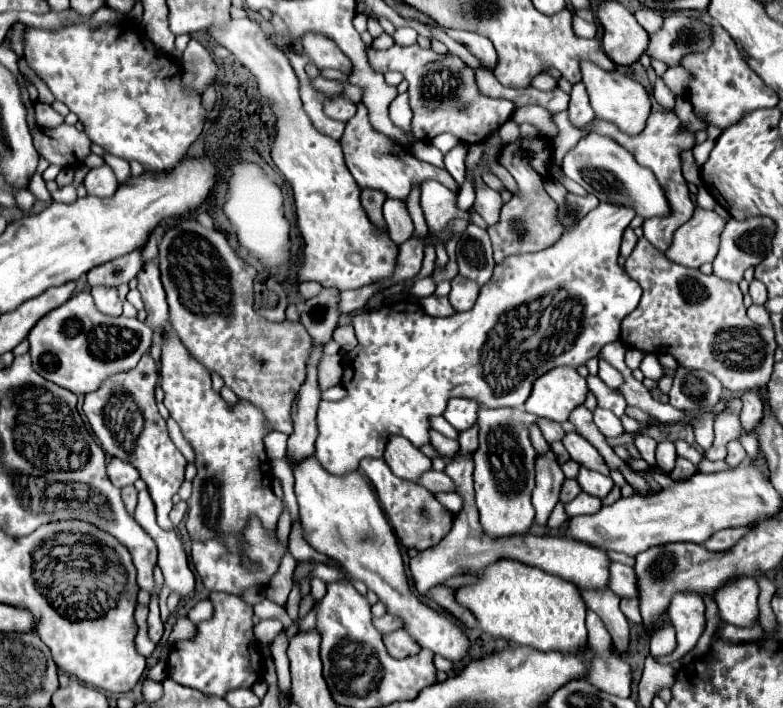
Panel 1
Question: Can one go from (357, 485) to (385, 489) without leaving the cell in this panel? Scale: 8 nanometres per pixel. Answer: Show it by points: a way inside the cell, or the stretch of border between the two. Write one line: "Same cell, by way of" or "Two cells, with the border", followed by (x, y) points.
Two cells, with the border (357, 471), (360, 471), (369, 480), (371, 487), (375, 490), (381, 509), (395, 530), (397, 539), (403, 549)

